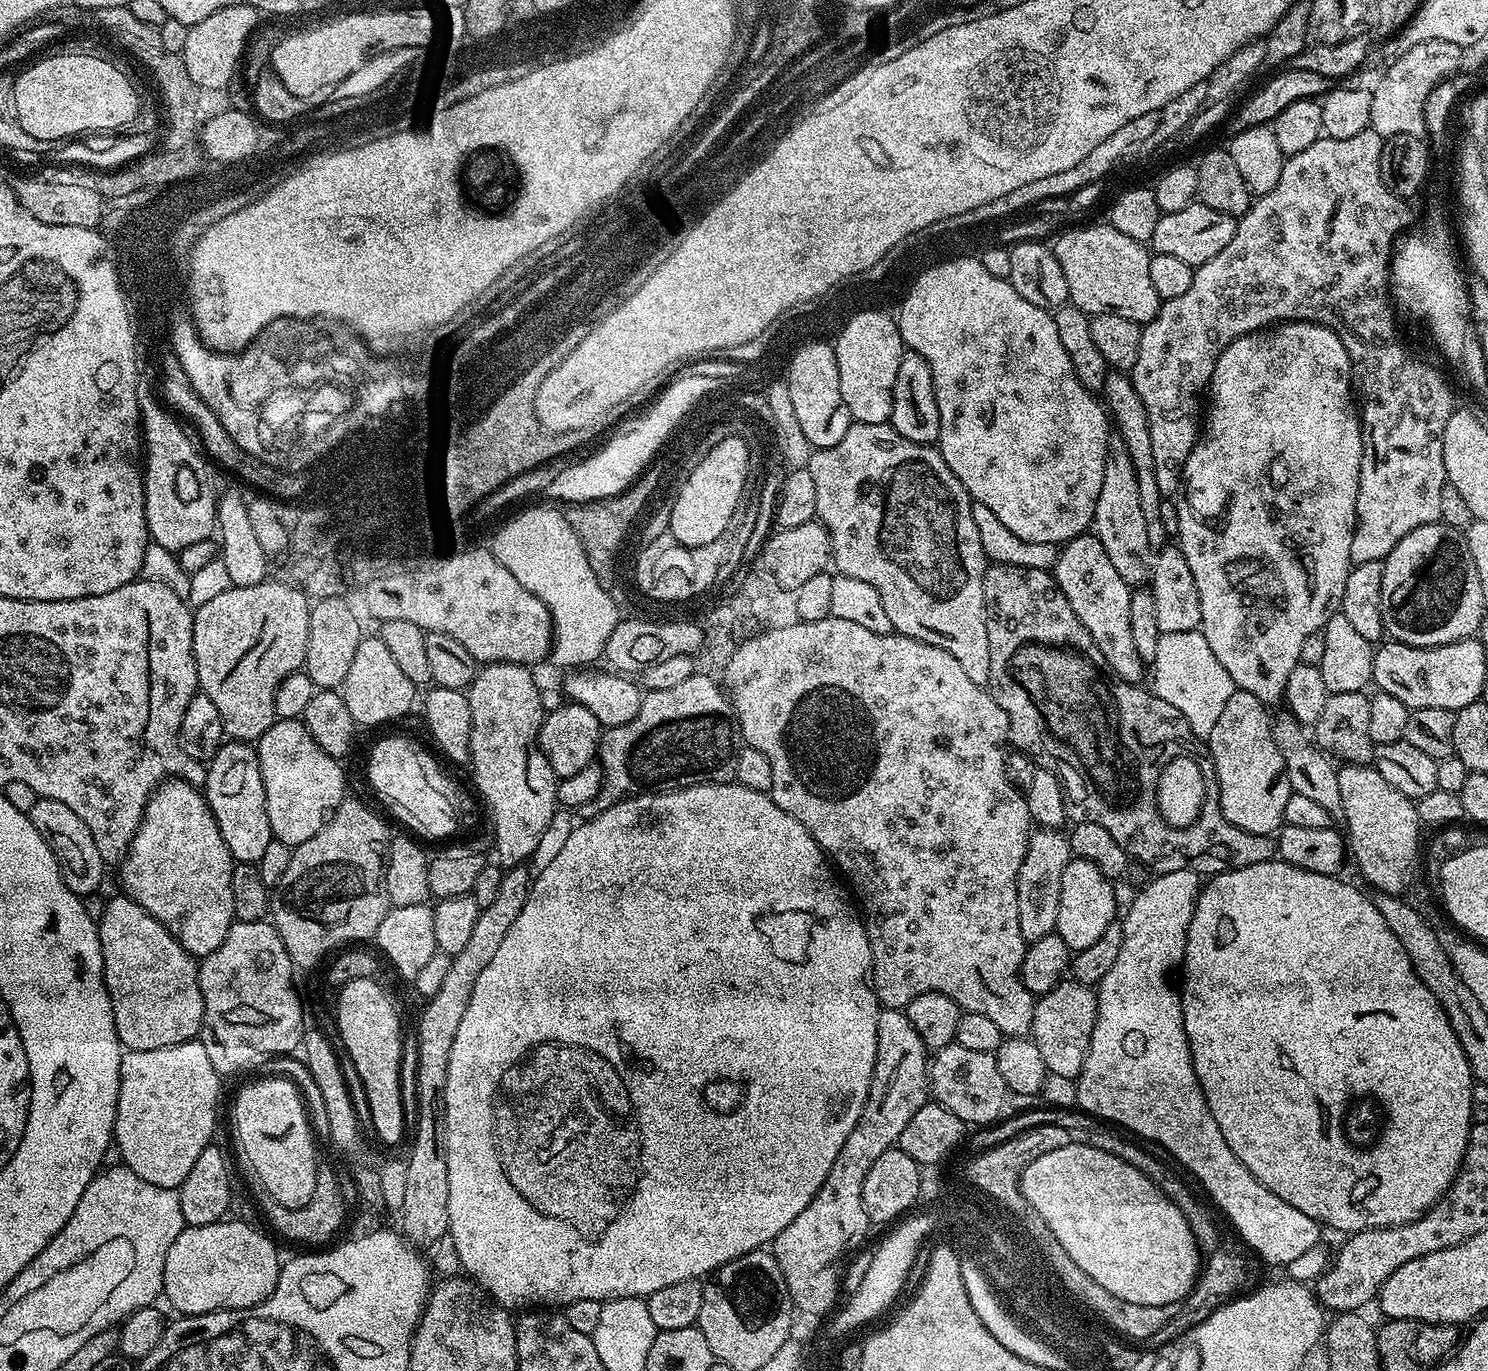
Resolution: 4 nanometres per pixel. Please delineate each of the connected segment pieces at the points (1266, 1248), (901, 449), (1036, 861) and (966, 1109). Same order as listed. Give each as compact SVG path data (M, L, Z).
M1174 870L1173 872L1162 872L1153 875L1151 879L1152 881L1133 898L1132 905L1128 908L1128 913L1126 913L1125 916L1123 913L1122 923L1124 925L1124 937L1122 938L1122 950L1118 950L1118 962L1114 962L1114 966L1110 966L1110 971L1106 973L1106 978L1102 978L1102 982L1095 989L1096 1021L1094 1022L1094 1034L1090 1038L1086 1062L1082 1066L1079 1076L1075 1079L1076 1104L1079 1105L1087 1115L1097 1117L1112 1126L1121 1124L1122 1127L1129 1128L1130 1131L1137 1132L1138 1135L1145 1136L1146 1139L1153 1140L1156 1144L1161 1144L1182 1167L1189 1168L1189 1170L1192 1171L1193 1178L1208 1191L1209 1198L1224 1211L1225 1218L1236 1227L1237 1234L1249 1244L1247 1247L1251 1249L1261 1261L1264 1259L1268 1264L1286 1266L1290 1262L1294 1262L1294 1258L1306 1254L1306 1250L1317 1247L1317 1245L1321 1243L1321 1225L1317 1224L1314 1218L1302 1214L1302 1210L1294 1210L1294 1206L1290 1206L1290 1202L1282 1202L1282 1198L1278 1198L1278 1194L1266 1190L1266 1186L1262 1186L1262 1182L1258 1182L1258 1178L1254 1178L1254 1174L1250 1174L1250 1170L1246 1170L1246 1166L1242 1166L1242 1162L1238 1162L1234 1150L1230 1150L1230 1146L1226 1146L1226 1138L1222 1138L1222 1130L1218 1130L1218 1122L1214 1122L1214 1114L1210 1114L1210 1110L1206 1106L1206 1098L1200 1089L1198 1078L1194 1074L1190 1046L1188 1045L1186 1030L1182 1022L1180 993L1174 980L1173 984L1171 980L1172 971L1174 971L1175 968L1177 971L1178 965L1184 959L1186 934L1190 930L1190 918L1194 914L1194 906L1200 896L1200 889L1202 887L1201 873L1191 872L1190 870Z
M891 423L886 424L853 424L842 434L842 442L834 442L834 446L826 446L813 451L807 466L810 478L814 478L814 491L818 497L816 515L819 523L824 525L830 534L832 543L831 563L836 564L835 571L841 576L858 578L858 582L867 582L878 590L878 598L882 598L882 606L890 617L892 631L910 638L918 638L918 642L926 642L930 646L938 646L946 650L946 654L954 654L958 662L962 662L962 670L976 684L987 685L990 678L990 641L986 635L986 610L982 598L982 582L984 581L984 569L986 557L982 550L982 538L978 526L974 522L972 505L974 503L962 482L946 466L946 458L942 458L939 447L930 444L919 444L910 442L910 438L902 438L898 430L894 430Z
M1054 828L1033 831L1026 846L1026 858L1018 870L1018 930L1022 930L1025 945L1038 942L1056 930L1058 922L1058 893L1062 891L1062 870L1073 859L1067 835Z
M955 1042L935 1049L928 1069L928 1083L935 1103L956 1114L968 1126L995 1124L1001 1119L1004 1099L1010 1096L1002 1074L998 1074L998 1062L993 1053L969 1050Z

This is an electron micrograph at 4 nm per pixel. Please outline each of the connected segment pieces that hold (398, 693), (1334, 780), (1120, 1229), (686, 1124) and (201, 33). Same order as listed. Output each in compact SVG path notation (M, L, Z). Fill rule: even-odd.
M365 635L361 639L358 650L354 650L354 659L350 662L350 671L346 673L342 685L342 695L346 706L350 709L350 714L354 717L357 725L364 724L388 724L391 720L400 720L412 708L412 703L417 703L418 688L402 674L402 669L394 662L394 657L390 655L390 650L386 650L386 645L380 641L379 635Z
M1287 710L1281 712L1280 720L1278 716L1278 719L1273 723L1272 733L1274 734L1274 742L1282 754L1283 779L1290 782L1293 792L1321 804L1326 809L1326 814L1332 816L1333 821L1343 821L1344 811L1342 810L1342 793L1338 787L1337 765L1330 759L1328 753L1317 744L1311 727L1299 724L1291 712Z
M1070 1143L1060 1149L1050 1150L1049 1153L1034 1158L1034 1162L1030 1162L1024 1167L1024 1172L1020 1176L1020 1192L1026 1198L1026 1202L1044 1219L1046 1226L1050 1226L1054 1238L1058 1238L1058 1242L1062 1242L1062 1250L1066 1250L1066 1254L1070 1254L1070 1258L1074 1258L1074 1266L1098 1282L1098 1286L1110 1290L1115 1297L1143 1306L1179 1305L1180 1301L1192 1291L1196 1284L1202 1271L1202 1251L1191 1232L1190 1222L1187 1221L1182 1210L1174 1204L1170 1197L1160 1191L1146 1174L1140 1173L1138 1169L1127 1164L1122 1158L1090 1145Z
M735 782L699 784L673 792L645 792L642 796L627 797L610 806L610 810L602 810L602 814L577 825L565 838L564 845L553 854L552 861L537 874L528 897L523 897L518 918L514 918L510 930L506 930L506 938L502 938L502 946L498 946L494 958L490 958L490 963L486 965L486 970L482 970L482 974L478 974L478 982L474 982L469 1005L459 1023L454 1047L451 1049L449 1074L446 1075L442 1097L442 1105L446 1108L443 1118L446 1124L450 1178L448 1232L454 1236L461 1269L477 1284L482 1285L492 1299L509 1310L536 1310L541 1306L556 1306L552 1304L563 1306L582 1298L601 1302L631 1296L647 1298L654 1294L654 1290L662 1290L662 1286L700 1280L735 1256L758 1252L771 1245L778 1234L782 1234L782 1230L786 1230L786 1226L790 1226L790 1222L794 1222L794 1218L798 1218L798 1214L810 1206L810 1198L814 1198L822 1182L826 1182L826 1174L830 1174L830 1166L834 1166L838 1150L842 1150L846 1138L850 1138L850 1130L854 1130L866 1106L878 1054L878 1014L882 1005L876 999L870 983L872 951L861 913L849 889L834 871L829 857L820 849L810 830L806 830L798 818L790 818L790 814L786 814L786 810L782 810L782 806L778 806L769 793L750 790Z
M238 2L234 6L226 6L226 10L218 10L210 14L210 18L202 18L202 22L191 25L186 34L186 50L182 53L187 74L193 79L199 89L212 92L220 92L228 87L229 82L238 76L236 67L240 64L240 59L244 56L244 47L248 44L248 39L252 36L252 31L256 28L256 23L262 20L261 13L257 12L254 6L247 2Z

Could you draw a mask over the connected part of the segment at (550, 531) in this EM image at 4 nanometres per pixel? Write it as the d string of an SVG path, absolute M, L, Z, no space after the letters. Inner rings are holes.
M550 506L550 507L554 507L554 508L528 508L525 510L525 512L518 513L517 516L513 518L513 520L506 521L505 524L502 525L501 528L497 530L496 537L493 538L492 544L490 543L490 550L498 558L498 562L502 562L502 566L506 566L506 570L510 570L510 574L514 574L514 578L518 578L518 582L522 582L522 586L526 586L526 590L530 590L530 594L534 594L535 596L537 596L538 599L540 599L541 602L543 602L544 605L546 605L546 607L548 608L548 611L551 612L552 614L552 650L550 653L550 664L553 664L553 666L556 668L564 668L563 670L580 670L580 669L583 669L585 666L595 665L592 663L594 663L596 659L599 661L601 657L603 657L604 647L606 646L606 642L610 638L610 634L614 634L614 626L620 623L622 619L622 613L620 613L619 610L616 609L616 604L614 601L612 601L612 599L614 599L613 593L607 592L607 590L605 590L605 588L602 587L602 585L600 584L600 579L598 579L598 577L596 577L596 575L594 574L594 570L590 570L590 562L586 558L586 550L582 546L582 542L578 538L578 534L574 534L574 530L570 526L570 522L568 521L567 515L565 515L563 511L559 512L559 510L556 509L559 507L556 507L556 506Z

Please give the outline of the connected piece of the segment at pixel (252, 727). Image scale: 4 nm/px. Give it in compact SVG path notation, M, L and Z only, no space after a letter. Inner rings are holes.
M265 582L258 586L242 586L241 588L228 588L224 593L216 595L210 602L195 609L192 618L192 629L194 630L194 662L198 666L199 691L204 692L214 702L218 709L218 714L222 714L222 726L225 737L232 740L243 740L245 742L256 742L270 726L275 724L278 717L274 710L274 694L278 690L280 683L290 674L301 671L306 658L306 646L308 645L308 635L310 634L310 600L299 589L292 587L287 582L272 584Z

